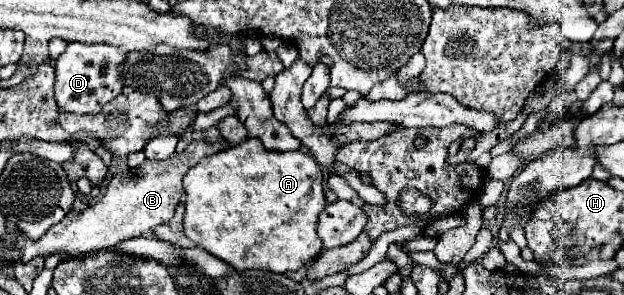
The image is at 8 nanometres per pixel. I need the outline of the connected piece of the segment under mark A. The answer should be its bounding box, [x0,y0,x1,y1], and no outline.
[184,138,326,274]

